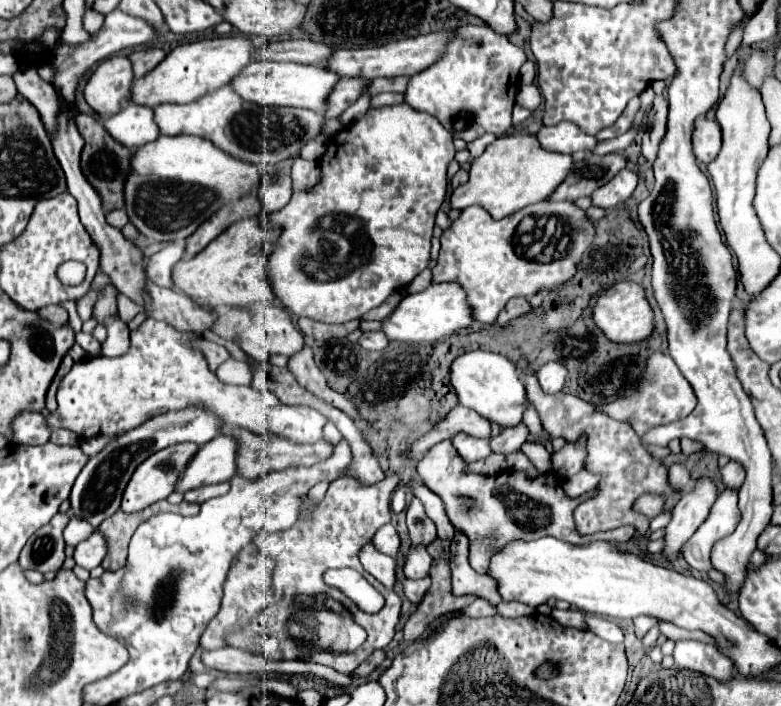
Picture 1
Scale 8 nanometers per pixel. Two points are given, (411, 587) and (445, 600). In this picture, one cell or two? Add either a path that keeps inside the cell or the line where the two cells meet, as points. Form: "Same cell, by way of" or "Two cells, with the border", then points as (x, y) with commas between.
Two cells, with the border (418, 606), (418, 604), (421, 604), (421, 601), (423, 600), (425, 593), (429, 590), (430, 578)

